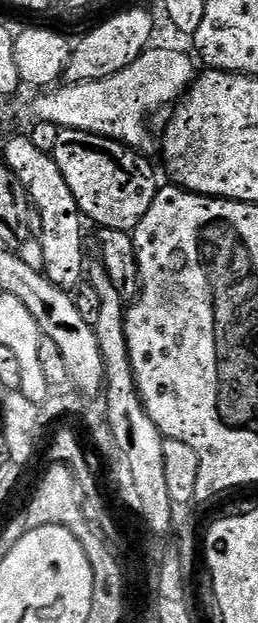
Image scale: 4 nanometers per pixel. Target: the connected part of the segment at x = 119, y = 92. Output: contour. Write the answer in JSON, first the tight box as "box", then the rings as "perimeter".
{"box":[31,47,197,150],"perimeter":[[[148,47],[132,64],[125,66],[125,70],[109,78],[80,84],[66,83],[63,88],[51,90],[56,92],[36,95],[39,97],[31,104],[34,119],[53,123],[60,130],[81,130],[110,140],[120,140],[129,148],[147,150],[151,144],[147,116],[161,111],[166,104],[174,105],[191,87],[197,75],[194,59],[191,61],[185,53],[175,48],[155,47]]]}

